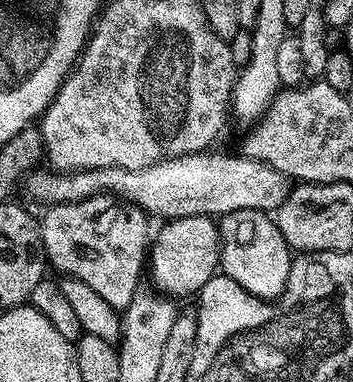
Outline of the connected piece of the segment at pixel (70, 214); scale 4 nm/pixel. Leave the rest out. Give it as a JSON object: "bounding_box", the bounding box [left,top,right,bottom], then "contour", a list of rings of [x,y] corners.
{"bounding_box":[40,193,152,311],"contour":[[[96,193],[82,201],[64,201],[49,207],[40,217],[45,260],[53,268],[55,265],[59,274],[88,283],[104,303],[119,311],[126,309],[140,287],[142,268],[144,271],[148,265],[152,229],[150,233],[151,218],[146,210],[112,193]]]}

